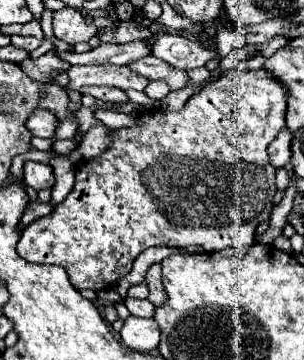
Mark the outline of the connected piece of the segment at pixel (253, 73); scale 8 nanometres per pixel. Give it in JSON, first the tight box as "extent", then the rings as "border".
{"extent":[18,70,286,290],"border":[[[232,70],[224,76],[220,76],[218,80],[210,82],[208,86],[204,86],[198,94],[194,94],[186,106],[178,112],[148,112],[144,116],[140,116],[140,122],[132,128],[120,128],[114,130],[112,134],[112,146],[98,158],[92,158],[86,164],[80,164],[76,170],[76,184],[72,188],[72,192],[66,196],[66,200],[62,204],[58,204],[52,214],[34,220],[32,224],[28,224],[22,230],[20,242],[18,242],[18,254],[28,260],[28,262],[40,262],[40,264],[58,264],[68,272],[70,284],[76,290],[88,288],[88,290],[102,290],[102,288],[110,288],[112,284],[116,284],[120,278],[124,278],[126,274],[130,274],[132,262],[136,260],[136,256],[150,248],[150,246],[178,246],[178,248],[186,248],[186,246],[202,246],[206,252],[216,252],[216,250],[224,250],[224,248],[242,248],[242,246],[250,246],[254,244],[254,234],[256,228],[270,220],[272,208],[274,208],[274,194],[276,194],[276,168],[272,168],[266,148],[268,144],[276,138],[276,134],[280,132],[280,128],[284,128],[284,114],[286,114],[286,92],[282,88],[282,84],[278,80],[274,80],[268,72],[264,70]]]}

